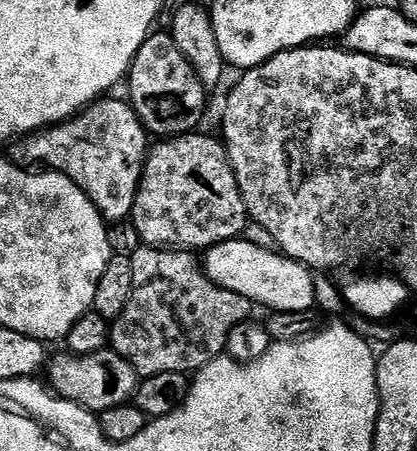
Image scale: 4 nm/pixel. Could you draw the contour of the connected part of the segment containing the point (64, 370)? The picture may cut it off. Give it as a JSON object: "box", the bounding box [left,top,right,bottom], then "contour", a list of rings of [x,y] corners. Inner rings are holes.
{"box":[45,349,140,413],"contour":[[[112,349],[94,351],[88,355],[62,354],[55,355],[52,359],[50,356],[45,367],[48,379],[46,382],[49,384],[50,390],[60,399],[76,403],[86,411],[98,413],[105,409],[124,406],[134,396],[135,389],[139,385],[140,375],[129,361],[123,360]]]}

